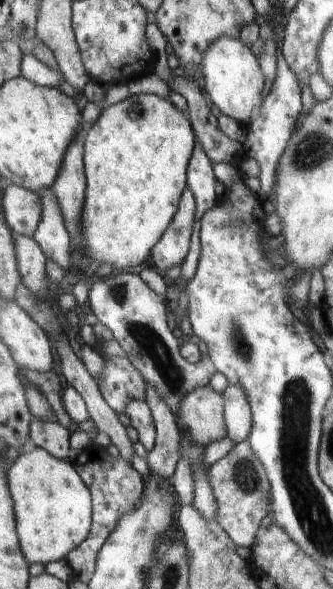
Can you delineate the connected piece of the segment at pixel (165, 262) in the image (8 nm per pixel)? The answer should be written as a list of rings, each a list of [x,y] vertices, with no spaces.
[[[189,185],[186,187],[186,197],[181,198],[182,209],[177,209],[178,217],[173,217],[174,225],[169,225],[170,233],[166,233],[166,237],[161,237],[162,241],[158,240],[152,247],[152,261],[158,269],[168,269],[181,264],[190,247],[190,235],[197,205]]]

